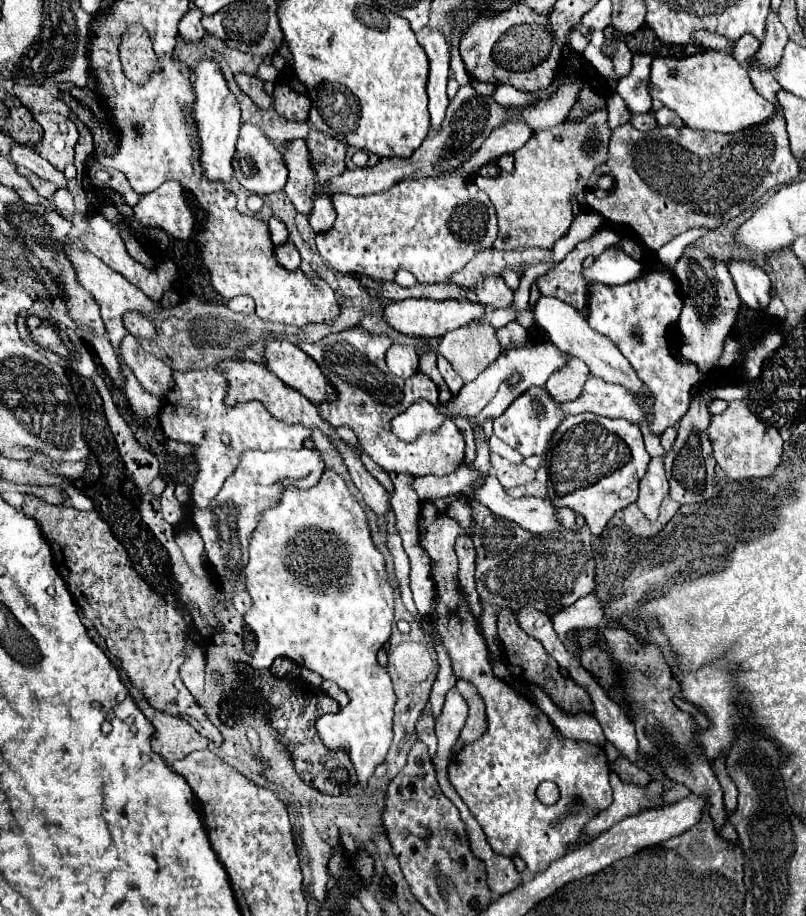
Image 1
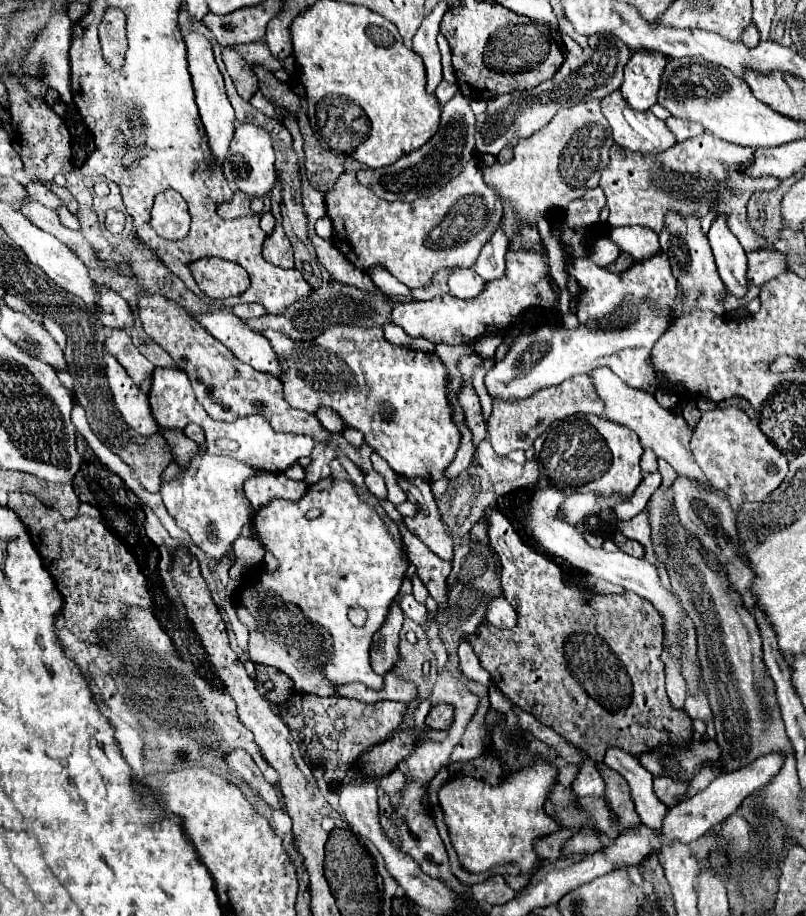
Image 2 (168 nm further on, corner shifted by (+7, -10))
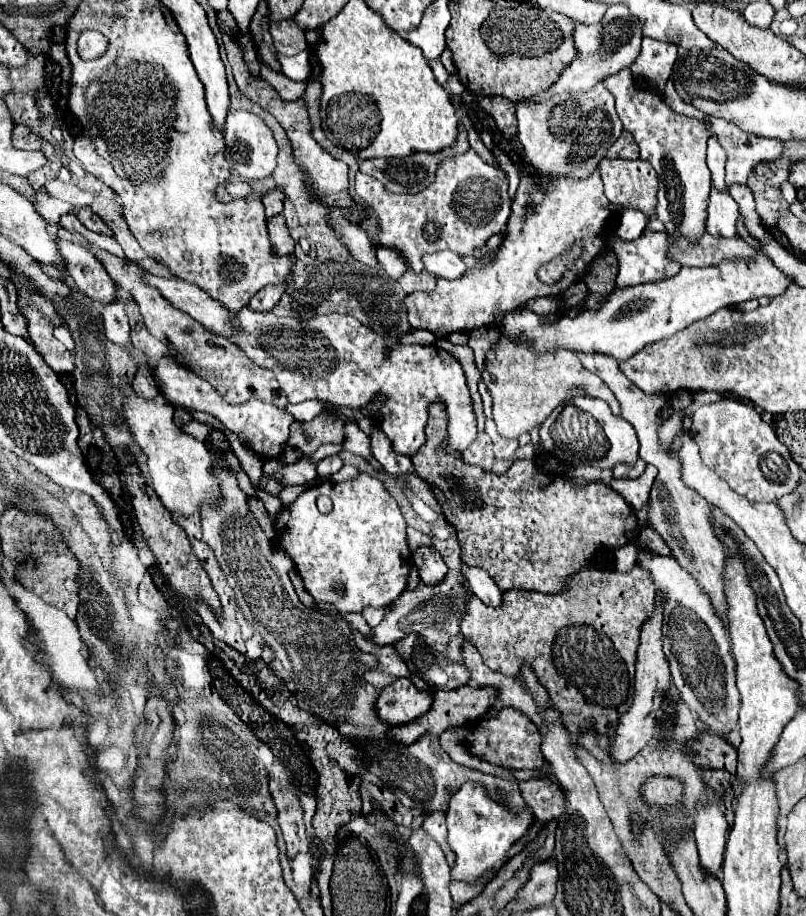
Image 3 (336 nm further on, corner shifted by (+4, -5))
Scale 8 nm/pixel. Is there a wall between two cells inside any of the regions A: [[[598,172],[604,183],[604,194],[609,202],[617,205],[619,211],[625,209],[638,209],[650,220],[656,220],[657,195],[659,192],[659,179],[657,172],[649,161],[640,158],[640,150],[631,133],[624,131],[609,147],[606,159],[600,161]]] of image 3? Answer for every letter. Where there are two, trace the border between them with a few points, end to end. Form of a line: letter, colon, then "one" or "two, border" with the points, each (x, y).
A: two, border (606, 158), (623, 158), (640, 158)

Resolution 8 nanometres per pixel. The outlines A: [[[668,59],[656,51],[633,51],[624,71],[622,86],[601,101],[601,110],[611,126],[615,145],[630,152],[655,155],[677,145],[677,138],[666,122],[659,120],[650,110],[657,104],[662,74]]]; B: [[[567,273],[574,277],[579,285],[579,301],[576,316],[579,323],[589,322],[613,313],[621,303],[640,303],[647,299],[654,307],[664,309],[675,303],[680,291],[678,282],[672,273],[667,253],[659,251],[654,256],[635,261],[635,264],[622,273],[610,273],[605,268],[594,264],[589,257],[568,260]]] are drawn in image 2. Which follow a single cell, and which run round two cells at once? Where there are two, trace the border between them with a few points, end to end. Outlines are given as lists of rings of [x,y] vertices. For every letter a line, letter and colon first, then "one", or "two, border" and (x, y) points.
A: two, border (620, 89), (623, 99), (632, 108), (637, 111), (649, 109)
B: one

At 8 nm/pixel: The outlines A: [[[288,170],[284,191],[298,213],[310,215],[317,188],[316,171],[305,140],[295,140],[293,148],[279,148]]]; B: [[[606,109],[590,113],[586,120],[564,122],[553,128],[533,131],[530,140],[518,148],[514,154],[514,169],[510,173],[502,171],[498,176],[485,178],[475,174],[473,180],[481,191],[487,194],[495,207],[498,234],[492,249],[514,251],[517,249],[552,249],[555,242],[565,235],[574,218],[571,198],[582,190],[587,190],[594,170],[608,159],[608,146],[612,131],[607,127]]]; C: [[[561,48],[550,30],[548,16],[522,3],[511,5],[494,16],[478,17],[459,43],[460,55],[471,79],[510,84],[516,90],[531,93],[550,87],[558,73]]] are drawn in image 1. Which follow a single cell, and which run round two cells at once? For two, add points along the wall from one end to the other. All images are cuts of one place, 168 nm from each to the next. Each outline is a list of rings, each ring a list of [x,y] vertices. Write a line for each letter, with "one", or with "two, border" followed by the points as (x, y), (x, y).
A: one
B: one
C: one

